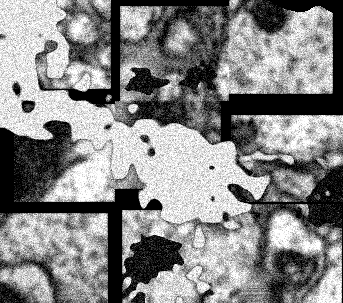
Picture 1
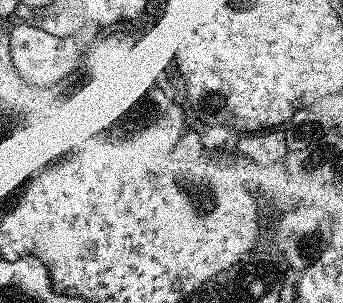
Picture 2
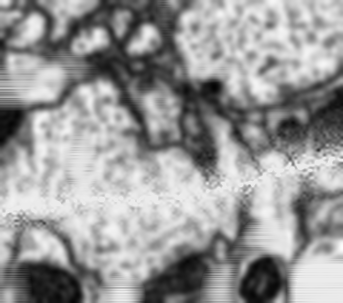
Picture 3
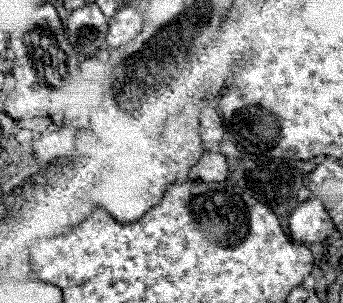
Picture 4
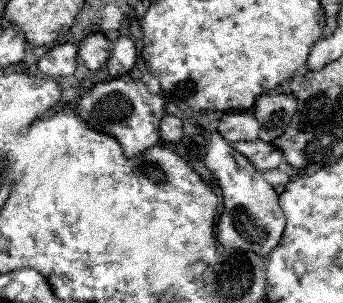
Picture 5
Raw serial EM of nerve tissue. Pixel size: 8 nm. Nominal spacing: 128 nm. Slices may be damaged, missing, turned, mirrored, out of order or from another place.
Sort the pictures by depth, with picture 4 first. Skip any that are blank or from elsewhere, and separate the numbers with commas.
4, 2, 1, 5, 3

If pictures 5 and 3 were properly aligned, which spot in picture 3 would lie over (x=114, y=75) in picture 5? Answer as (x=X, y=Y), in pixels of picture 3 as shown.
(x=140, y=68)

